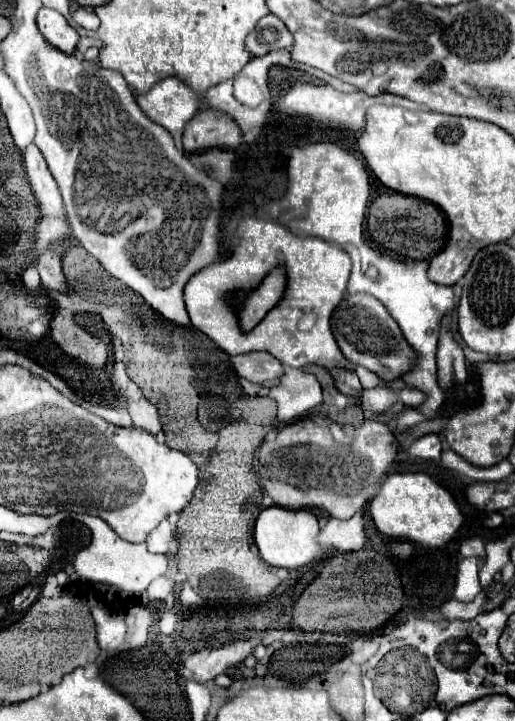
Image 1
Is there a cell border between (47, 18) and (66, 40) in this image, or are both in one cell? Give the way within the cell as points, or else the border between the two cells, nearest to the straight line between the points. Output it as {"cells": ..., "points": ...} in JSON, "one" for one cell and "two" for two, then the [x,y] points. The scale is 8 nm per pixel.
{"cells":"one","points":[[61,41]]}

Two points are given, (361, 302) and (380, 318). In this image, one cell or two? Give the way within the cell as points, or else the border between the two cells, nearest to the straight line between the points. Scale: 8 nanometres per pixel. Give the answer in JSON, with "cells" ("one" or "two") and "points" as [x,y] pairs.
{"cells":"one","points":[[374,306]]}

